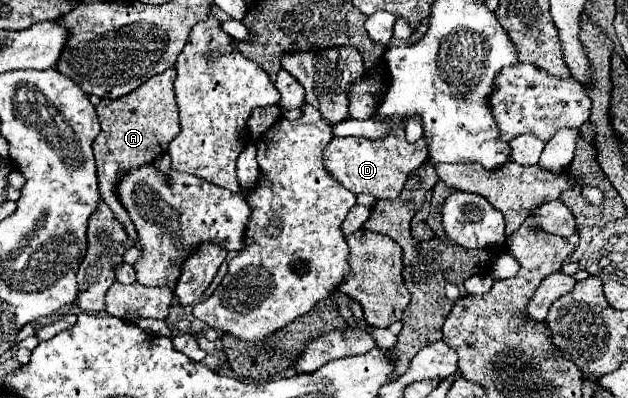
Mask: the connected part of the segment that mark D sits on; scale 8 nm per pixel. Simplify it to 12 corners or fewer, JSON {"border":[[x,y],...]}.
{"border":[[333,139],[325,169],[345,189],[395,199],[427,143]]}

